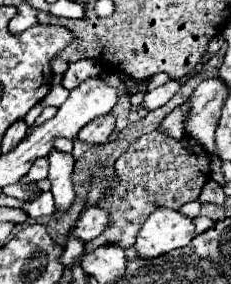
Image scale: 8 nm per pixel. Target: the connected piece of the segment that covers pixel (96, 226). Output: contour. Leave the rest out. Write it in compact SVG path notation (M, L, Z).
M99 206L87 208L87 212L81 216L79 224L75 224L75 236L83 242L91 242L99 232L107 228L107 212L103 212Z

